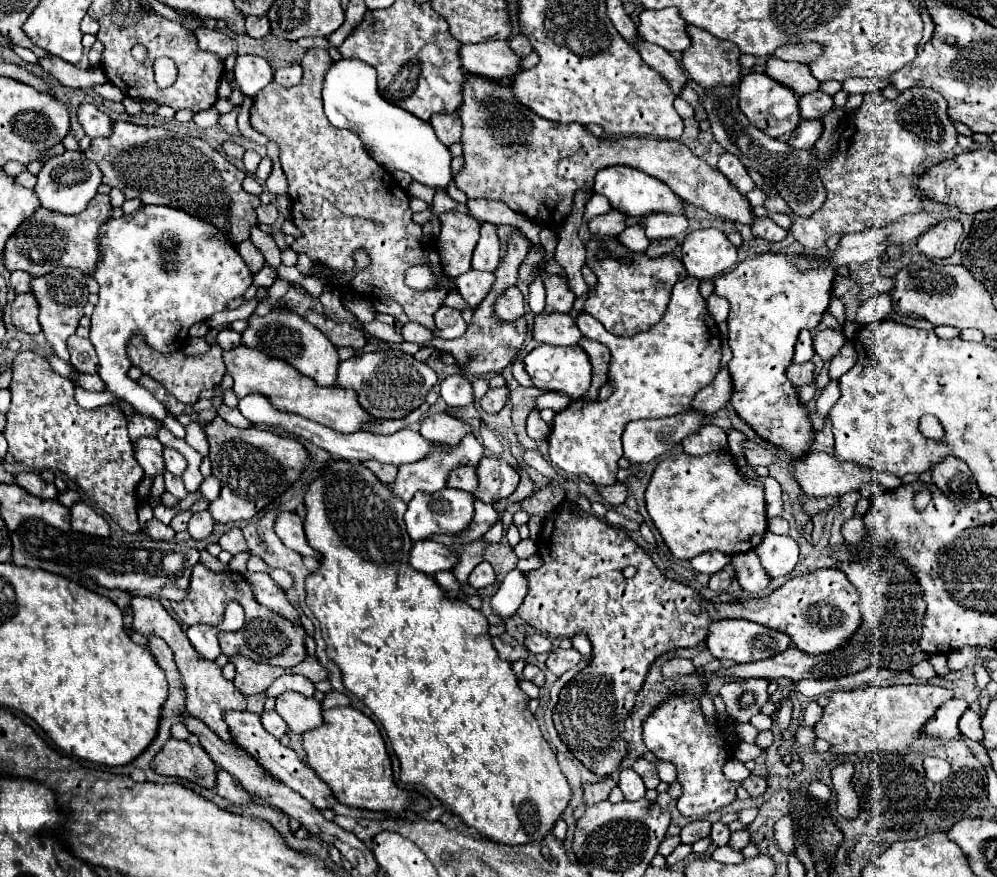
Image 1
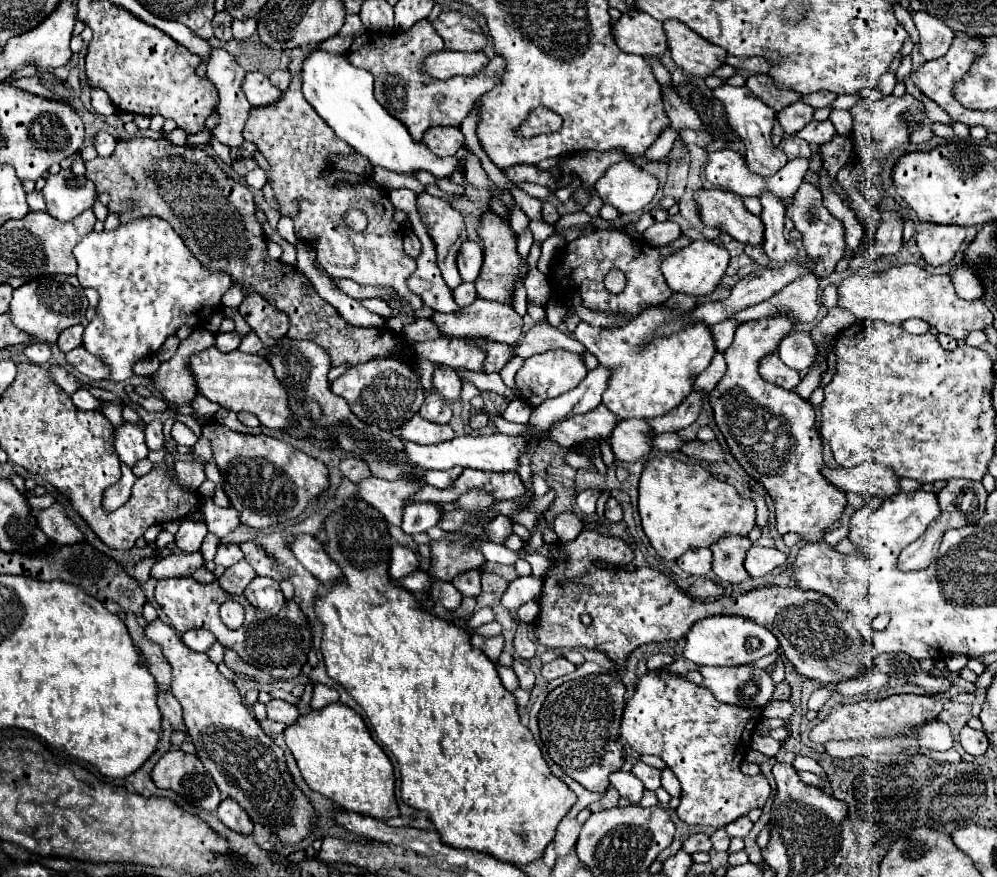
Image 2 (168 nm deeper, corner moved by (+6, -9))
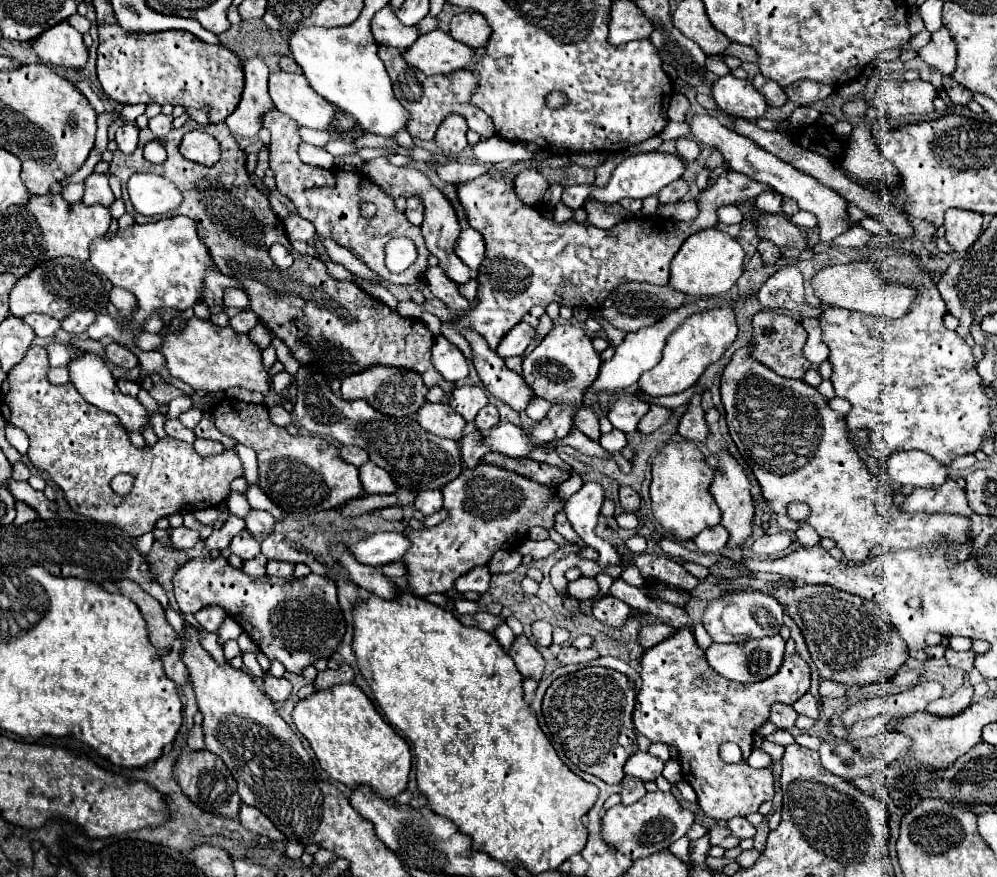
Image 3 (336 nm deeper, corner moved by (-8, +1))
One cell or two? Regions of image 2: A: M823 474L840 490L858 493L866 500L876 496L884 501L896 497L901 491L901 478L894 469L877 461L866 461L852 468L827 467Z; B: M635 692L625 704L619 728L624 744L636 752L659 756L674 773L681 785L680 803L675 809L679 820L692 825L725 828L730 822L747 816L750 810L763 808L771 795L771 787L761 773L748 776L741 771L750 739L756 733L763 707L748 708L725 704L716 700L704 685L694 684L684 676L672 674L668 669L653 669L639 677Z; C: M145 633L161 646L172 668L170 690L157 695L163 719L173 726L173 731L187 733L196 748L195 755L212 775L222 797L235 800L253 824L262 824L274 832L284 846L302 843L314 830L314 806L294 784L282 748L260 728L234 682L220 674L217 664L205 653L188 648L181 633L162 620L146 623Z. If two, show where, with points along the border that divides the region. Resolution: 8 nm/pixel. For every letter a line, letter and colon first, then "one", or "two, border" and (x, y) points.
A: one
B: one
C: two, border (171, 690), (172, 695), (182, 708), (182, 720), (186, 731)

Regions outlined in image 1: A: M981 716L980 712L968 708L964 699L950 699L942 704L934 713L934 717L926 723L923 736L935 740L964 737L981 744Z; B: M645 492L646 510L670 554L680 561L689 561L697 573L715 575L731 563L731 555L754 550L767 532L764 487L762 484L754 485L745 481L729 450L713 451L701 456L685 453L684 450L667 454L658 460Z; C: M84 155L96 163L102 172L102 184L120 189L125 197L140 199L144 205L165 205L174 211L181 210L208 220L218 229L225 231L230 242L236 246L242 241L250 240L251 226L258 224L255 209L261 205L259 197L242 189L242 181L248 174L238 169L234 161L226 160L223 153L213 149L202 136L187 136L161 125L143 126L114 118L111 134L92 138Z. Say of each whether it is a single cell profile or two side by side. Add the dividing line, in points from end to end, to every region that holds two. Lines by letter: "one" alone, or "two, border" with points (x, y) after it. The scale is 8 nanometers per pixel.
A: two, border (969, 708), (961, 715), (958, 722), (958, 728), (962, 736)
B: two, border (730, 555), (719, 550), (712, 550), (698, 554), (689, 561)
C: one

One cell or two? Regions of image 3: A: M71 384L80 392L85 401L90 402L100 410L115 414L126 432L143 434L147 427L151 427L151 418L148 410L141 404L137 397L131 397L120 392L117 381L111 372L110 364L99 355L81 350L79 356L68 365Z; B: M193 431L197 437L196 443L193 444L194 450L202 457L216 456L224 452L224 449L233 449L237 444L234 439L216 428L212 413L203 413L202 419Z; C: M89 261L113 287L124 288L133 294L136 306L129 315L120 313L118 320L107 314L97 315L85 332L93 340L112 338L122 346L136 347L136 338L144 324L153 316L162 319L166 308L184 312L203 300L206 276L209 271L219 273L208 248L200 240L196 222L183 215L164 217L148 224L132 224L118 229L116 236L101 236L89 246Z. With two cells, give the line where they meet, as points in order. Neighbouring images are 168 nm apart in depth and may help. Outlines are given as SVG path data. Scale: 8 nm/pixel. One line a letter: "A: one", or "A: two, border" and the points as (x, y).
A: one
B: two, border (197, 438), (217, 440), (225, 448)
C: one

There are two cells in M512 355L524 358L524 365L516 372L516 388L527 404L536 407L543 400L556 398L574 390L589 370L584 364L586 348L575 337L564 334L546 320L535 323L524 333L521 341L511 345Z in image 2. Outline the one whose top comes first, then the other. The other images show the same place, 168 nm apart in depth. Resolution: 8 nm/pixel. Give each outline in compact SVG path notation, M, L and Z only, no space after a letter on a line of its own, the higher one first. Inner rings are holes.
M546 319L535 323L528 332L523 334L521 341L511 347L513 356L524 359L555 348L565 348L579 355L584 355L586 352L586 348L579 343L579 340L564 334L558 327L551 326Z
M555 348L524 359L524 365L516 372L516 388L522 393L527 404L536 407L543 400L556 398L574 390L584 380L589 370L584 364L583 355L569 352L565 348Z

